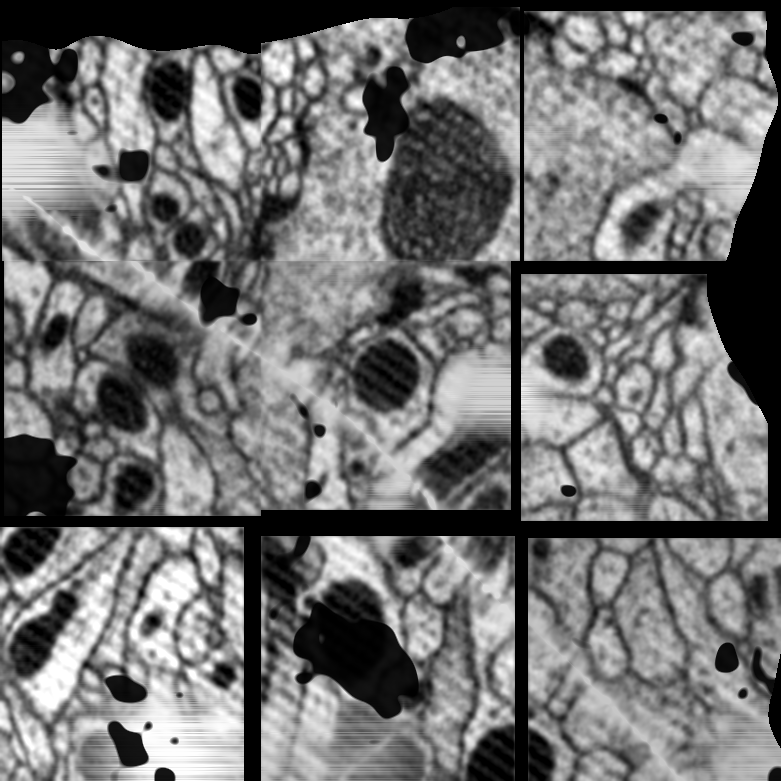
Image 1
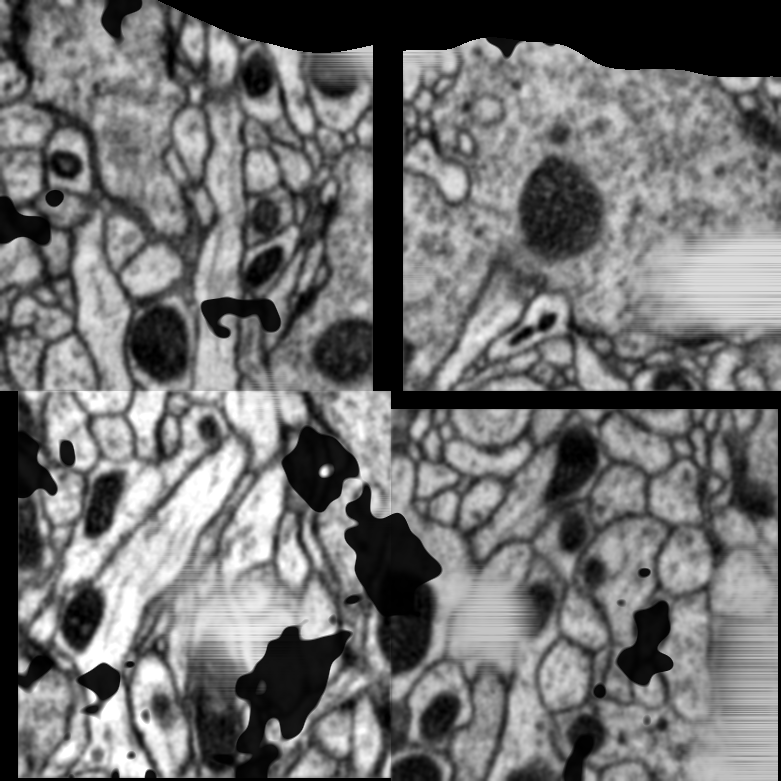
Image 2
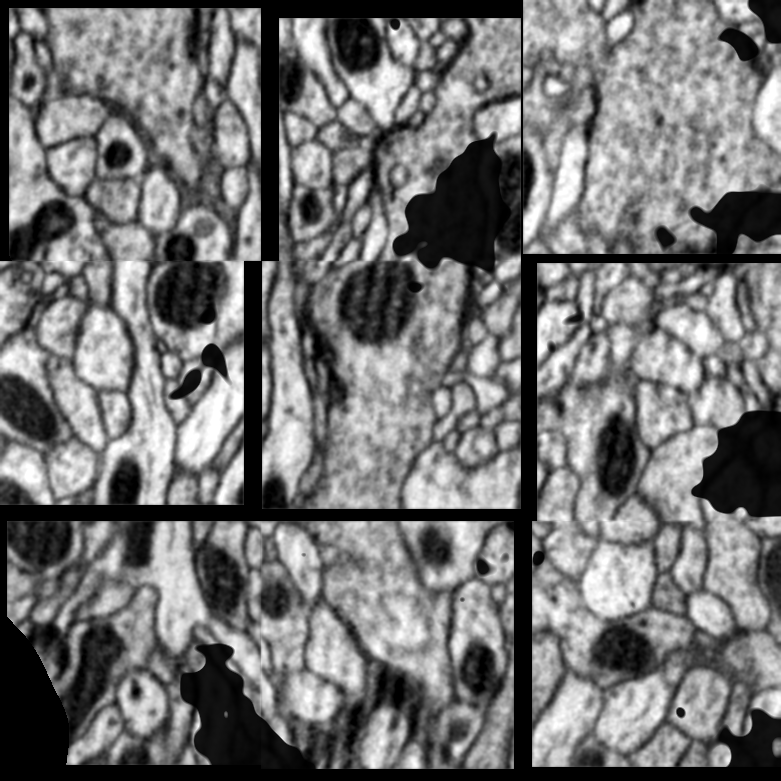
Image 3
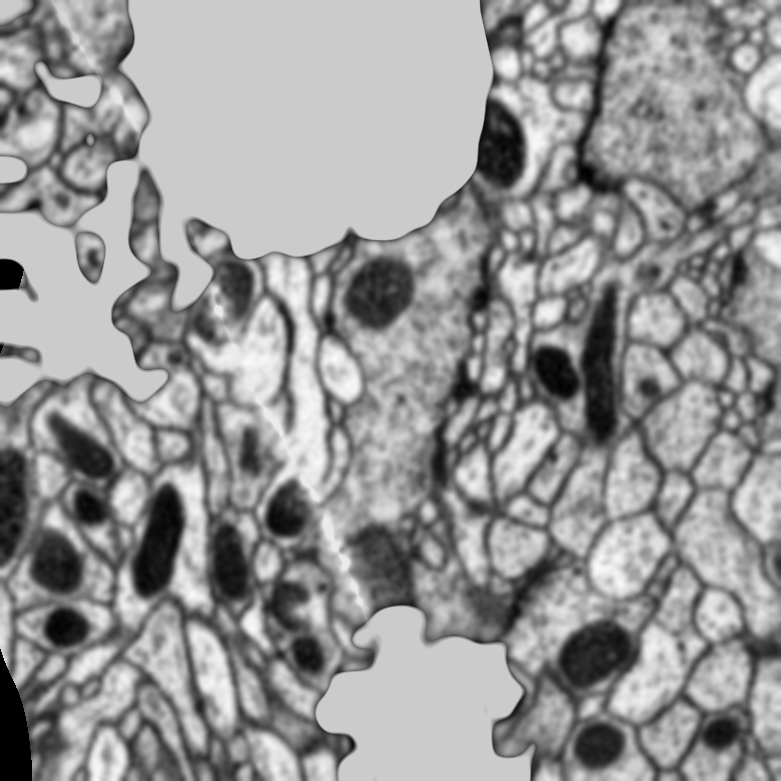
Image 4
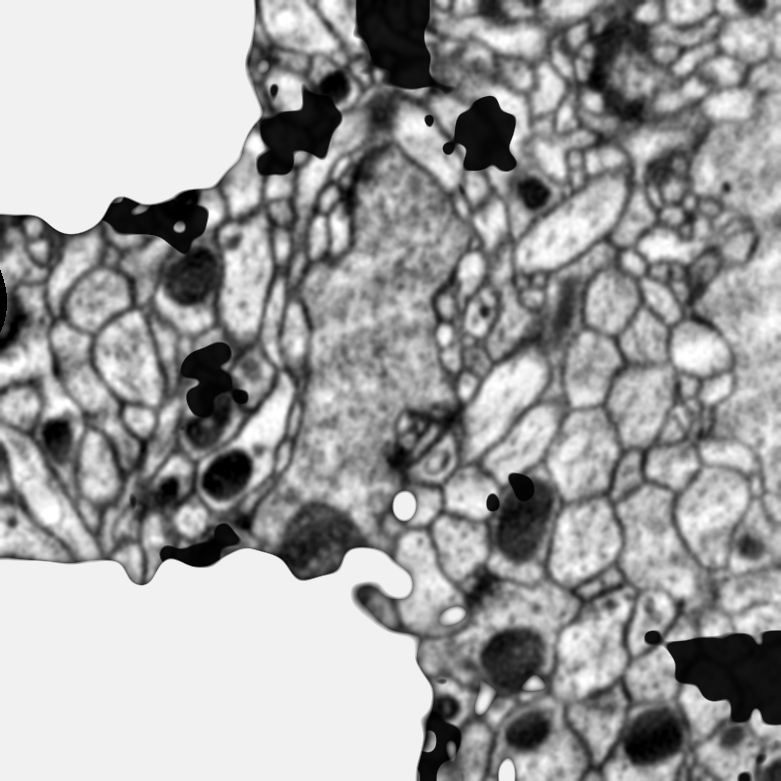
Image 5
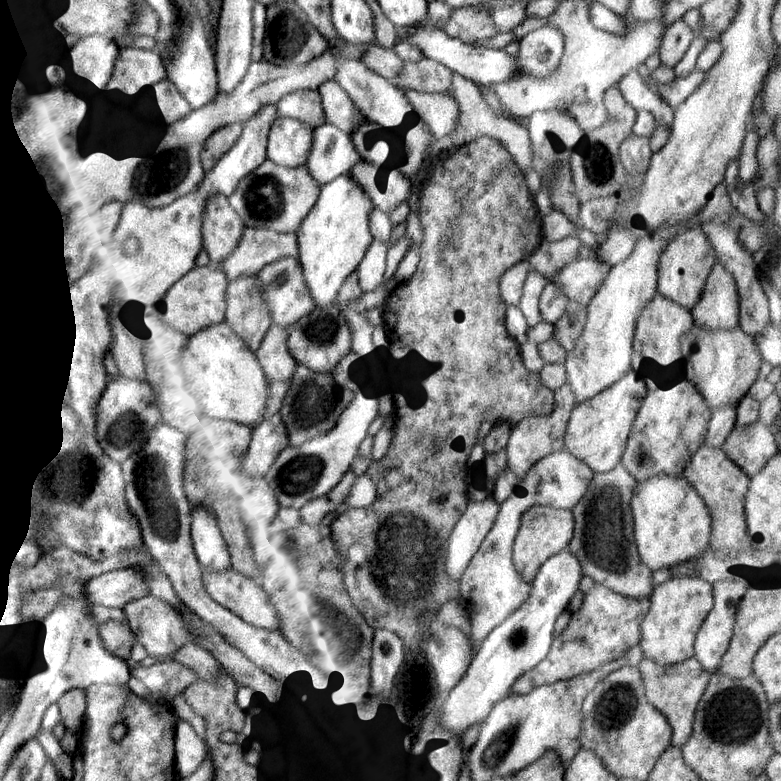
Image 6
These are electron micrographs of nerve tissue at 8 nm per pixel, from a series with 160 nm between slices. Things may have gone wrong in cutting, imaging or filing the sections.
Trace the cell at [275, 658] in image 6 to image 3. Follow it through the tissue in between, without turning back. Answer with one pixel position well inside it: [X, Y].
[18, 396]

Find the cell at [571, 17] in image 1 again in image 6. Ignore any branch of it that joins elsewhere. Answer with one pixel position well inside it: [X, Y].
[718, 14]

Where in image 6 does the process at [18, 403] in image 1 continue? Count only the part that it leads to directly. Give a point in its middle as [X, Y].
[224, 372]

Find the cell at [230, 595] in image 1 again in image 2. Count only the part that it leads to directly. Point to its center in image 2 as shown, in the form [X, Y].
[318, 620]

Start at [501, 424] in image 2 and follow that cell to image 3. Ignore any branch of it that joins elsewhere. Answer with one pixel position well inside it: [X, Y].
[556, 324]

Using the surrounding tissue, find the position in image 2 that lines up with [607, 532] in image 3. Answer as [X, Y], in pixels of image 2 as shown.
[561, 611]

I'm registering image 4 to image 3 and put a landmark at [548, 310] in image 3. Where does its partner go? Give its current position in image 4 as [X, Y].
[536, 290]

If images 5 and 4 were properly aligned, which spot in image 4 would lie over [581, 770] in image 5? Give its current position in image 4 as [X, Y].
[652, 766]

